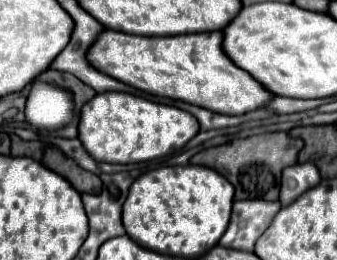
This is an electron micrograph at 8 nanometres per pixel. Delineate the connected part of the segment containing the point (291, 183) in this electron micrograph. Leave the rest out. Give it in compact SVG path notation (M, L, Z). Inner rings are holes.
M297 163L297 165L291 165L291 167L287 167L283 171L279 203L283 207L287 207L299 195L303 195L305 191L313 189L319 183L321 183L321 175L319 175L319 169L313 163Z

